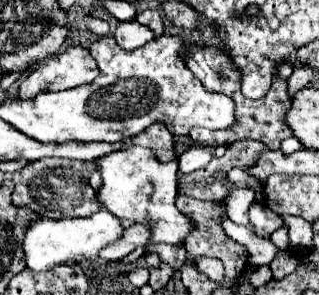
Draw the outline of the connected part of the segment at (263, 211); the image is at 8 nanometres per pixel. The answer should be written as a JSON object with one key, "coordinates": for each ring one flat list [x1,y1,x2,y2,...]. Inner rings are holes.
{"coordinates":[[259,203,251,205,249,219,255,225,255,231,259,237,269,237,273,231,277,231,285,225,285,221,277,213,273,213,267,205,259,205]]}

